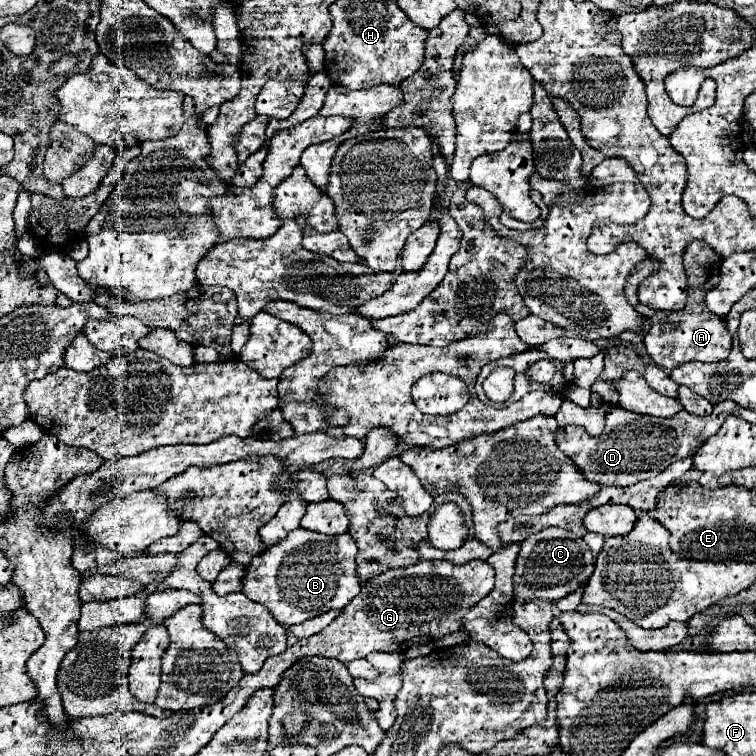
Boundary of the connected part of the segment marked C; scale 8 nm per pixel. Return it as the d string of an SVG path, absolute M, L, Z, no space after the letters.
M548 527L520 543L520 553L516 557L514 571L514 601L546 599L558 601L572 593L580 583L588 581L594 571L594 557L588 545L576 537L572 531L560 527Z

